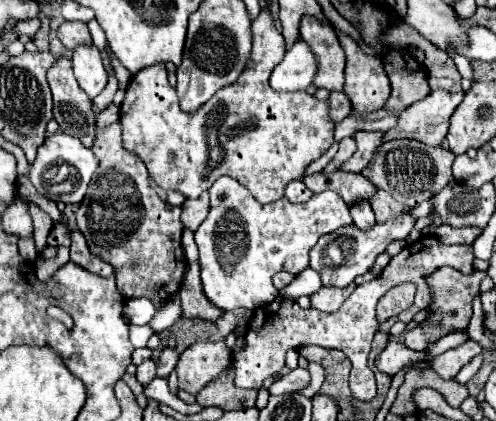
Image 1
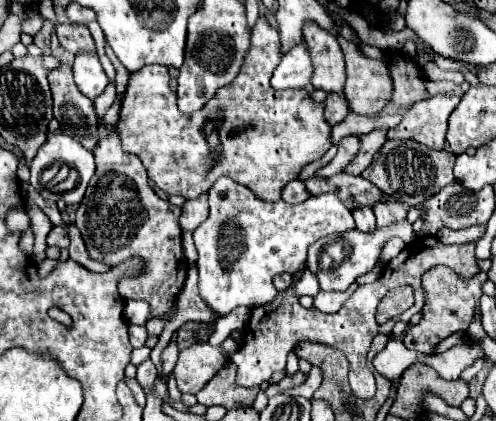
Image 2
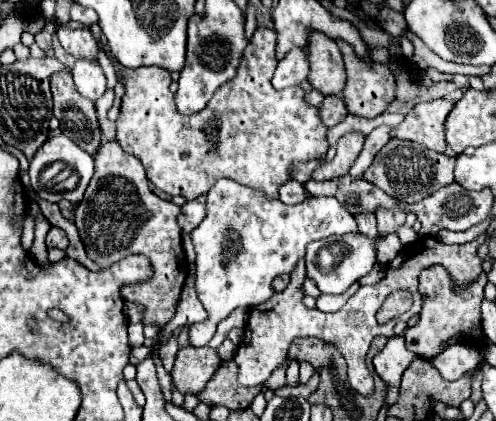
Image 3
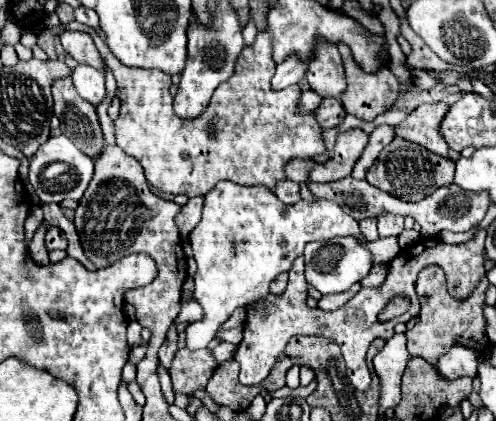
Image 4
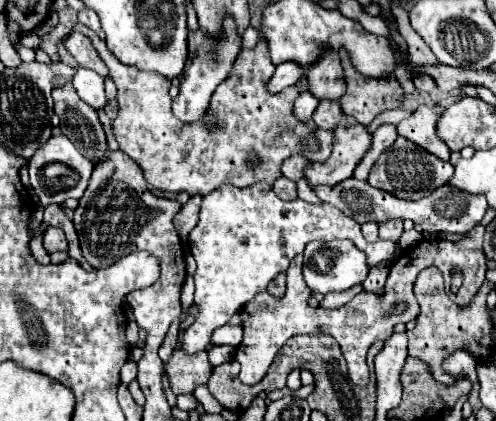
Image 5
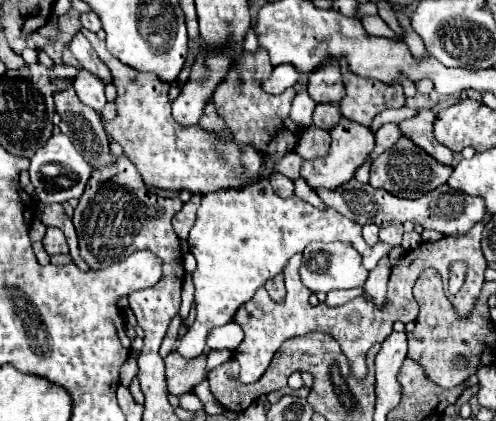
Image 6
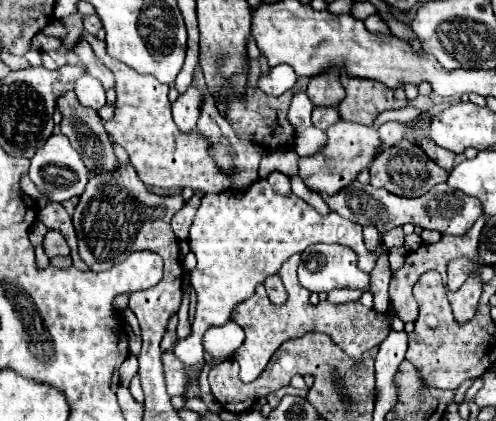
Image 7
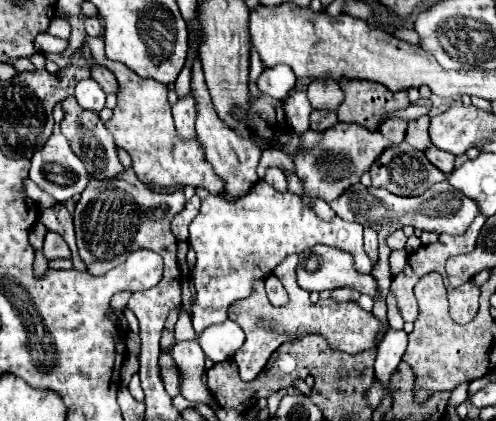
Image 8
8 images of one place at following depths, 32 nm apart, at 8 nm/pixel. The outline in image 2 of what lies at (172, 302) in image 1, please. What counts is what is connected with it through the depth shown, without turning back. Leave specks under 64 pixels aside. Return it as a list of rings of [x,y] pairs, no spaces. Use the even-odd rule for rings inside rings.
[[[174,305],[172,310],[170,310],[170,312],[168,312],[166,318],[150,319],[145,325],[149,336],[154,336],[154,335],[159,336],[161,334],[161,332],[163,331],[163,328],[165,327],[166,323],[171,319],[171,317],[175,313],[176,313],[176,305]]]

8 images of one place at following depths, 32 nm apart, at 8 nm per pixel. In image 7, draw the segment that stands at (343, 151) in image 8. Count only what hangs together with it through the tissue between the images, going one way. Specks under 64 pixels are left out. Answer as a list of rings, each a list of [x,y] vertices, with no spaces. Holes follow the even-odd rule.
[[[340,120],[338,124],[326,130],[326,136],[328,138],[322,150],[318,150],[314,156],[298,160],[298,176],[304,180],[310,192],[334,196],[336,192],[340,192],[340,188],[352,184],[358,178],[358,174],[372,164],[380,150],[380,134],[376,128]]]

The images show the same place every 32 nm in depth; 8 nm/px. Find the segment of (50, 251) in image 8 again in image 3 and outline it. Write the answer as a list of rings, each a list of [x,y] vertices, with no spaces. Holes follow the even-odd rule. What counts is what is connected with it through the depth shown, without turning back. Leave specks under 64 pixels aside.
[[[54,226],[54,228],[50,228],[50,232],[46,236],[46,244],[48,244],[48,248],[62,248],[62,250],[66,250],[68,238],[66,238],[66,234],[60,228]]]

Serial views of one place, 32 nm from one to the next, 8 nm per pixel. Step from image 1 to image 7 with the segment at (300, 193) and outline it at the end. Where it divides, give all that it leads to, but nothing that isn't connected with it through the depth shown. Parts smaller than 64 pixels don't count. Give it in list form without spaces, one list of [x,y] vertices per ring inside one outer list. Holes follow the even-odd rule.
[[[270,172],[268,174],[268,178],[266,178],[270,184],[272,184],[272,188],[278,192],[278,194],[290,194],[290,178],[288,176],[284,176],[282,172]]]

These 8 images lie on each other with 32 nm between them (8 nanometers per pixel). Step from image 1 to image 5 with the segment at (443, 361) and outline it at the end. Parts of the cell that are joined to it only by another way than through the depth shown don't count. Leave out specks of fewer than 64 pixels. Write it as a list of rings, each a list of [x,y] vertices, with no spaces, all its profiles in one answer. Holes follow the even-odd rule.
[[[462,350],[454,352],[450,360],[446,360],[444,368],[450,374],[466,374],[466,378],[476,382],[476,360],[468,352],[462,352]]]

